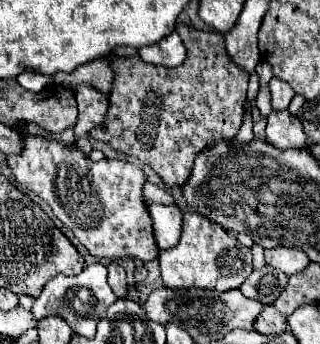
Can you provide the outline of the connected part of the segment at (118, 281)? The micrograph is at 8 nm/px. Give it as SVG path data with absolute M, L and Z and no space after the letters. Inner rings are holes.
M111 261L107 265L107 269L109 269L109 285L111 285L111 289L115 291L117 297L125 297L125 291L127 291L125 269L119 263L115 263L115 261Z

